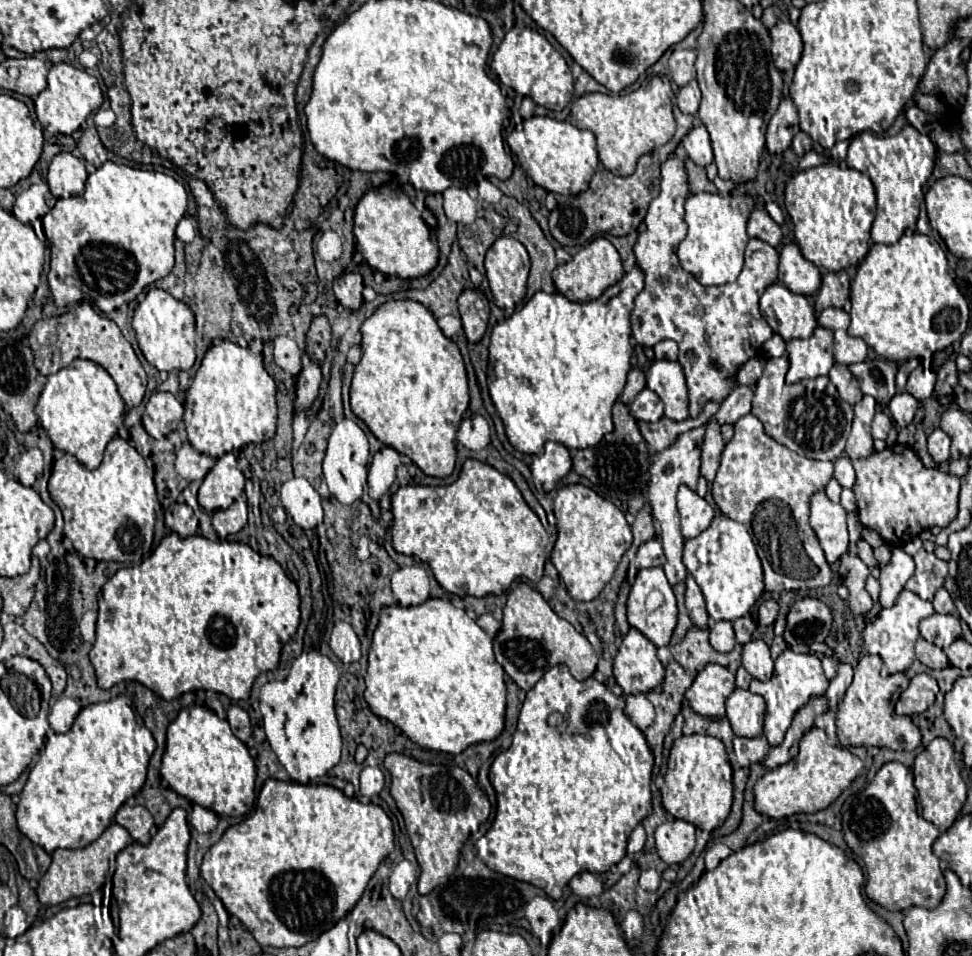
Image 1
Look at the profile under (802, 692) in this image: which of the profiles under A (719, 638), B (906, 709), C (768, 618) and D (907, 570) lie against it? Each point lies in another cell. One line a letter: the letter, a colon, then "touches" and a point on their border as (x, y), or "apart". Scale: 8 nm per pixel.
A: apart
B: apart
C: apart
D: apart

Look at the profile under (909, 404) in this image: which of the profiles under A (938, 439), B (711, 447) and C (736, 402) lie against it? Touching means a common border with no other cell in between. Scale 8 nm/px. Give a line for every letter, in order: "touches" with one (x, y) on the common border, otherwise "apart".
A: apart
B: apart
C: apart

